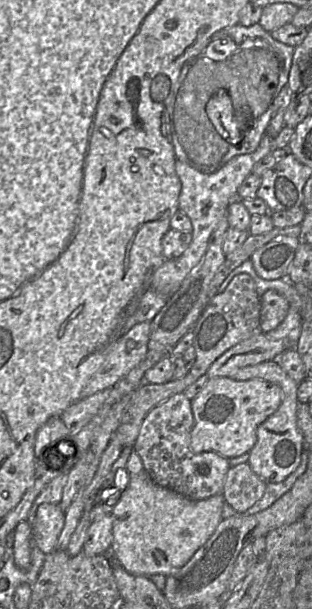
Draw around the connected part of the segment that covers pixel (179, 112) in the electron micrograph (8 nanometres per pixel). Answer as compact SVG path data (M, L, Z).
M259 23L248 27L237 24L215 33L207 43L204 51L182 66L177 79L177 84L171 92L171 100L169 102L169 125L176 159L187 163L203 173L213 173L232 158L254 152L260 144L262 137L266 134L267 127L275 114L275 112L273 112L272 102L282 87L288 84L294 48L295 47L275 40L271 36L271 33L264 30Z

